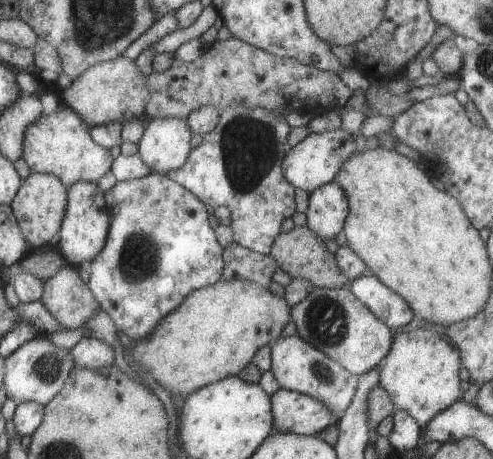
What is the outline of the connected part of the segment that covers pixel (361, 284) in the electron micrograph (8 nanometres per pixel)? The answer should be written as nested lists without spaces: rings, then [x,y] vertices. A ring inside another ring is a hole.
[[[371,273],[352,280],[350,291],[389,328],[402,328],[414,318],[406,300]]]

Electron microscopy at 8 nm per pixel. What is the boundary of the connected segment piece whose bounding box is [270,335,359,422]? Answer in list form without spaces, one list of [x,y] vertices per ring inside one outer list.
[[[299,335],[286,336],[278,338],[271,346],[271,370],[274,377],[280,384],[281,388],[290,391],[297,391],[307,396],[312,396],[316,400],[320,400],[322,404],[326,404],[326,408],[336,416],[337,422],[342,419],[346,408],[350,406],[352,398],[355,396],[357,385],[359,384],[359,376],[352,375],[346,368],[343,368],[336,360],[330,359],[324,352],[317,350],[314,346],[306,343]]]

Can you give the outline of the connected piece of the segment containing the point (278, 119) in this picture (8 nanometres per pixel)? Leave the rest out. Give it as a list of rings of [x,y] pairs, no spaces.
[[[232,104],[221,111],[218,125],[202,138],[200,145],[192,148],[188,160],[180,168],[168,170],[163,175],[186,188],[193,196],[202,200],[206,207],[228,207],[232,213],[231,228],[235,243],[258,254],[271,255],[274,242],[282,233],[282,222],[297,213],[294,186],[284,178],[282,169],[291,130],[286,116],[264,110],[260,106],[248,108],[246,104]]]

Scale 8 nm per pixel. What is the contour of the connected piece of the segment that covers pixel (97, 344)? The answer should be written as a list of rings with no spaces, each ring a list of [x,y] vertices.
[[[84,337],[71,349],[75,366],[84,366],[91,370],[115,365],[116,352],[110,344],[93,337]]]

